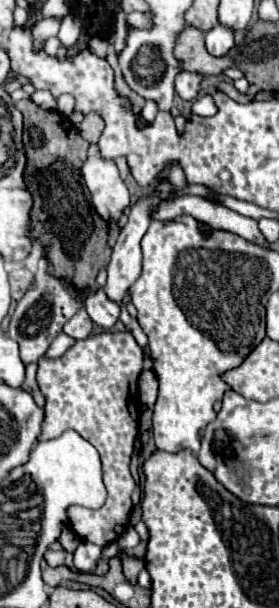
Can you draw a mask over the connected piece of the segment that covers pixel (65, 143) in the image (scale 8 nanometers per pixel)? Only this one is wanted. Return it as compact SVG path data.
M30 99L18 101L16 107L24 115L24 149L26 149L26 157L28 157L26 183L28 183L28 189L32 193L32 199L34 199L32 237L40 239L44 245L50 245L48 261L52 265L54 277L66 279L68 283L72 283L78 289L78 293L82 293L86 289L94 289L96 287L96 275L100 269L104 269L108 265L112 249L106 243L108 225L98 217L98 213L94 213L90 199L88 199L88 193L84 191L80 167L86 161L88 143L74 129L64 125L64 117L58 111L46 111Z

